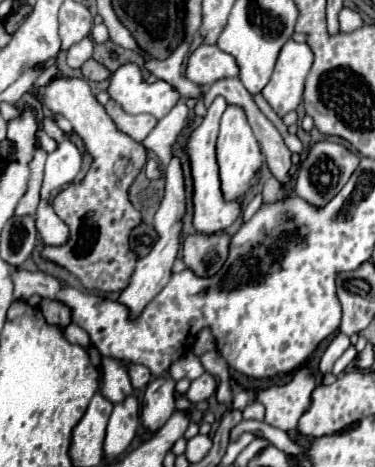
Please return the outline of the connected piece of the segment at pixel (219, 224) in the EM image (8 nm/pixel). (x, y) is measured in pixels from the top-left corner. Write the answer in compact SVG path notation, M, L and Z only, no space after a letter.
M216 97L214 103L208 107L206 117L202 119L202 123L198 127L192 129L188 141L182 145L182 151L188 157L190 163L190 171L192 171L192 203L194 203L194 229L200 233L218 233L228 229L240 215L242 215L242 201L234 199L230 203L226 203L220 183L218 183L218 161L216 161L216 137L218 137L218 123L220 117L226 109L226 101L222 97Z

